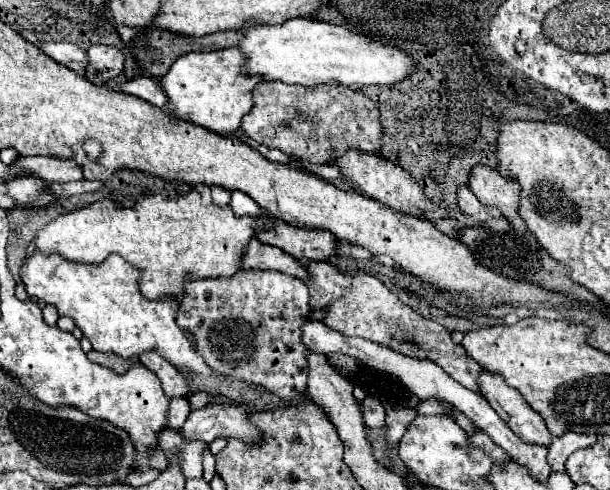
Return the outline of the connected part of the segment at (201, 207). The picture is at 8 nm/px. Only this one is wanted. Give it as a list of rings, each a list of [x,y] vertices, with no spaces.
[[[193,190],[187,196],[179,196],[177,200],[163,198],[163,196],[139,196],[133,208],[119,208],[113,206],[111,200],[107,202],[93,202],[91,206],[79,208],[75,212],[63,214],[55,220],[51,220],[45,228],[37,232],[33,238],[35,250],[41,254],[59,254],[67,262],[79,262],[79,264],[101,264],[109,258],[109,254],[119,254],[135,266],[141,272],[139,288],[141,294],[149,300],[155,298],[177,298],[181,296],[181,290],[185,290],[185,278],[221,278],[221,276],[233,276],[241,266],[241,254],[247,246],[247,242],[255,236],[253,234],[255,218],[241,216],[235,218],[231,206],[215,206],[215,204],[203,204],[197,190]]]

